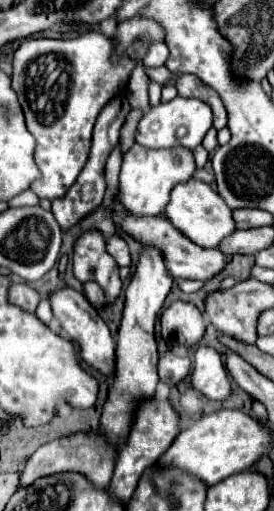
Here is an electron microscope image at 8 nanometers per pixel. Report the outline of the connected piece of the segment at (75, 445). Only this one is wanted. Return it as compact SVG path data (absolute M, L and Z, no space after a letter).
M77 433L71 437L63 437L63 439L55 439L51 443L45 443L43 447L39 447L27 461L25 469L21 471L21 479L19 479L19 487L27 487L31 483L35 483L41 477L49 477L53 473L65 473L65 471L73 471L73 473L81 473L85 475L91 485L95 489L105 489L111 481L113 475L113 465L115 465L115 457L117 451L105 443L105 439L101 435L87 435L87 433Z

